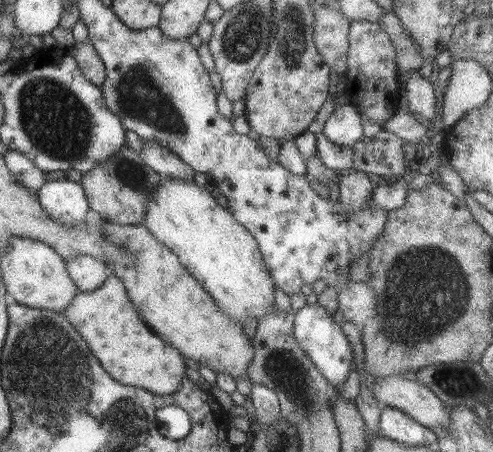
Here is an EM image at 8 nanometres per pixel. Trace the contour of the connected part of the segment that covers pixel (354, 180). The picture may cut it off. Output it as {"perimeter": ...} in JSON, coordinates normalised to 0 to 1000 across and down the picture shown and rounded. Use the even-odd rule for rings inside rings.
{"perimeter":[[[714,374],[694,383],[688,392],[688,436],[684,438],[690,460],[706,473],[730,469],[742,438],[753,434],[753,420],[755,407],[738,378]]]}

